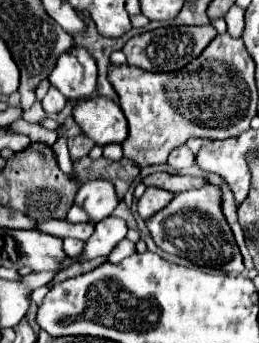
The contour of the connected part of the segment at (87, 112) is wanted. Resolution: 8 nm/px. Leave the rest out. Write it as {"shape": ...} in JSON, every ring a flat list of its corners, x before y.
{"shape":[[89,97,73,105,73,119,81,131,97,145,123,143,127,137,127,119,121,107,109,97]]}

